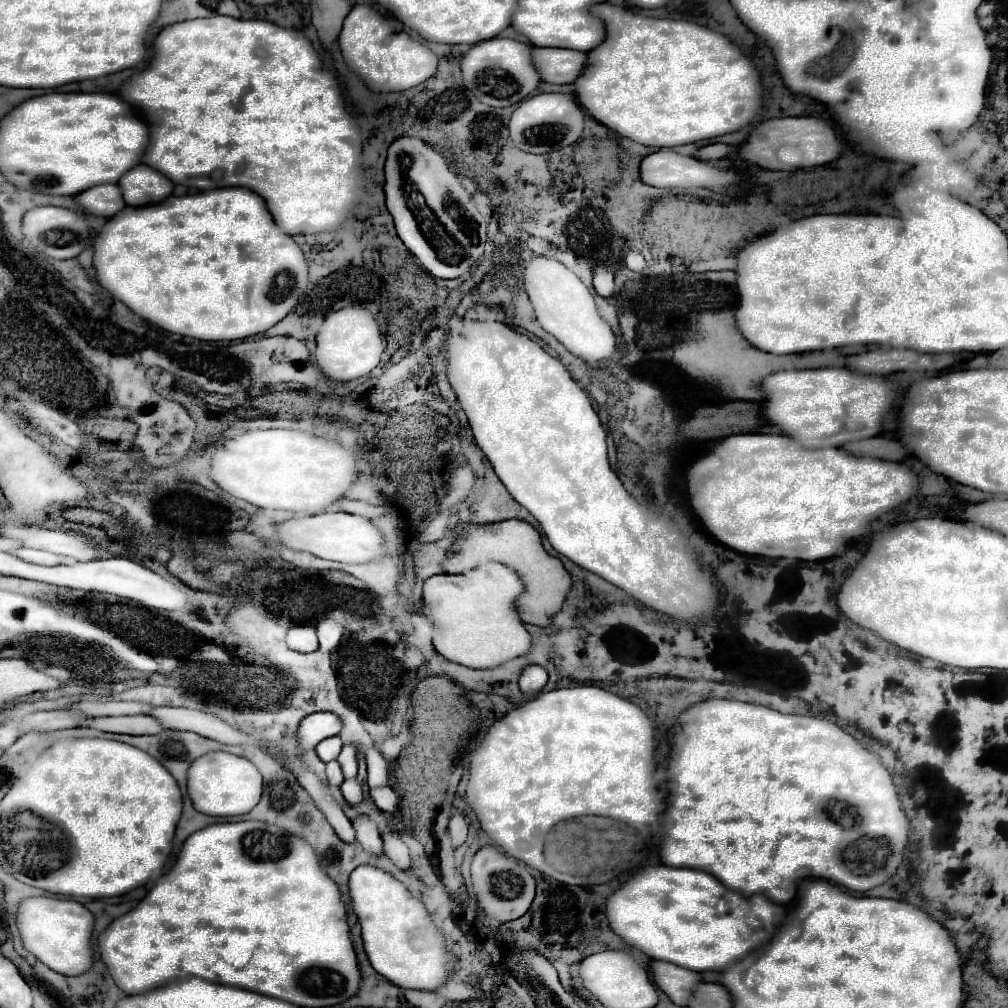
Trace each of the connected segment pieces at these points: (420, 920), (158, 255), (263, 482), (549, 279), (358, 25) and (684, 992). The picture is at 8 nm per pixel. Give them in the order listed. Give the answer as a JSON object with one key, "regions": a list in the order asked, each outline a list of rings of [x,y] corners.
{"regions":[[[[359,866],[349,876],[353,910],[359,916],[365,952],[371,966],[405,990],[437,990],[453,976],[451,952],[439,926],[435,926],[425,904],[405,884],[375,866]]],[[[217,188],[217,190],[207,190],[207,192],[199,192],[199,194],[187,194],[187,196],[169,196],[165,200],[165,204],[151,204],[151,206],[143,206],[143,208],[131,208],[127,206],[125,210],[121,210],[119,214],[115,214],[101,230],[99,238],[95,238],[93,242],[95,254],[93,254],[93,266],[97,270],[97,280],[99,284],[109,290],[115,298],[119,298],[121,302],[125,302],[137,316],[141,316],[143,320],[173,332],[173,334],[181,334],[181,336],[191,336],[197,340],[243,340],[255,334],[263,334],[265,330],[269,330],[271,326],[275,326],[279,320],[283,320],[299,302],[301,294],[307,288],[309,282],[309,266],[307,260],[303,256],[303,250],[295,244],[295,240],[285,234],[273,220],[271,212],[265,206],[265,200],[259,198],[259,194],[255,194],[249,188]]],[[[249,430],[241,436],[235,436],[215,452],[211,474],[225,492],[259,508],[281,508],[307,514],[315,514],[333,502],[343,500],[347,490],[359,480],[355,454],[347,446],[343,446],[339,440],[327,440],[301,430]]],[[[543,256],[533,258],[525,266],[525,290],[535,308],[539,324],[591,368],[595,368],[595,362],[609,362],[619,350],[619,342],[611,326],[599,314],[593,294],[571,270],[567,270],[557,260]]],[[[355,4],[351,8],[349,16],[343,22],[339,44],[347,66],[355,74],[359,74],[371,90],[377,92],[413,88],[431,78],[439,62],[437,54],[425,42],[411,40],[399,20],[391,18],[389,14],[383,14],[371,4]]],[[[651,960],[651,970],[655,974],[657,986],[677,1004],[677,1006],[687,1006],[687,998],[691,998],[691,990],[703,982],[701,974],[669,964],[669,962],[657,962]]]]}

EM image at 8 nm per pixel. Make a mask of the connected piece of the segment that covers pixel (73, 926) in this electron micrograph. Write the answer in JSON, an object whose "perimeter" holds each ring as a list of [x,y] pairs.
{"perimeter":[[[49,896],[25,898],[19,904],[17,924],[23,938],[23,946],[51,970],[63,976],[81,976],[83,972],[89,972],[93,968],[91,936],[95,918],[83,904]]]}

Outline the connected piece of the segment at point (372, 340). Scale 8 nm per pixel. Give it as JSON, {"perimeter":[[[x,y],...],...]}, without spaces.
{"perimeter":[[[347,306],[337,312],[331,312],[321,324],[317,334],[315,356],[317,356],[319,368],[327,376],[335,380],[355,380],[355,378],[367,376],[379,364],[383,350],[385,350],[385,342],[381,338],[375,316],[367,308]]]}

